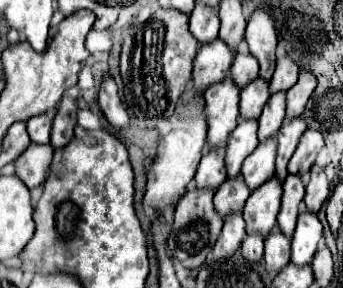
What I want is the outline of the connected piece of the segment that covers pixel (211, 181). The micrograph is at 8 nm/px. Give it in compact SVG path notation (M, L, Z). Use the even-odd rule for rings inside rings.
M208 151L202 155L194 183L198 189L218 189L226 181L224 157L220 151Z

